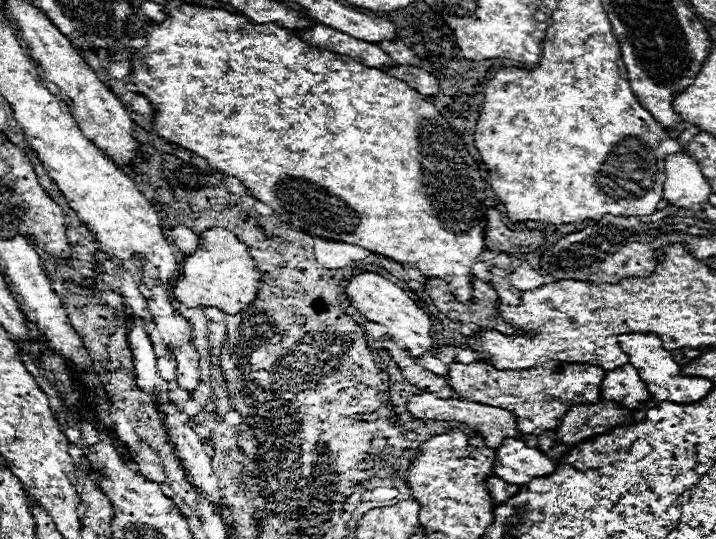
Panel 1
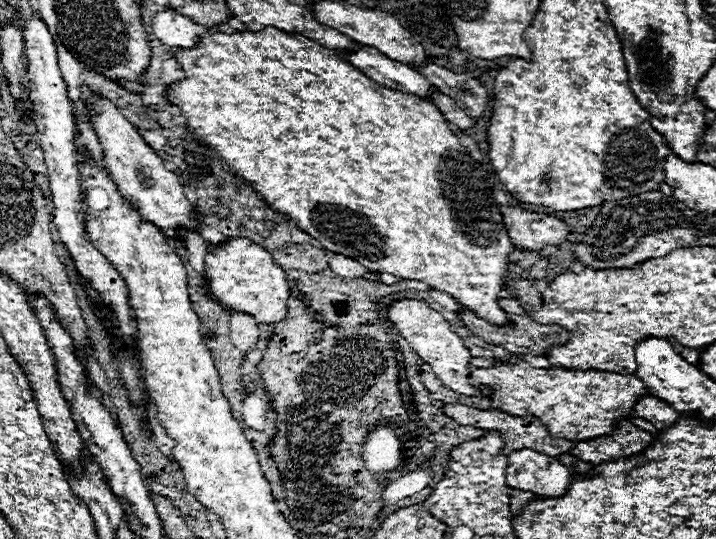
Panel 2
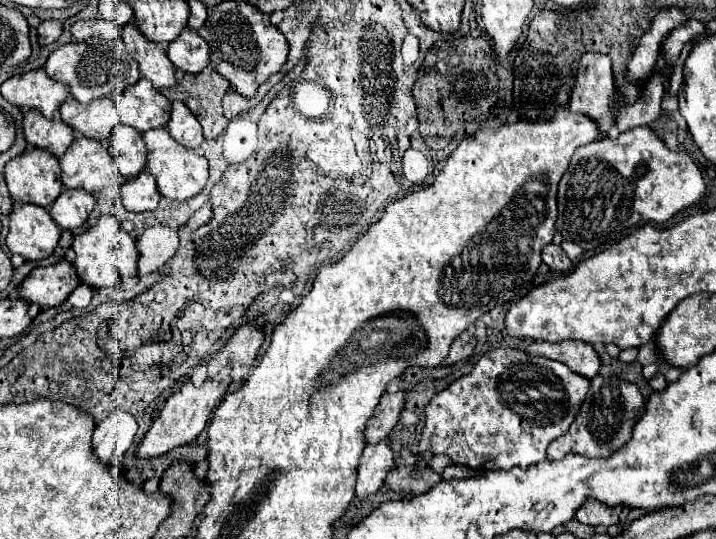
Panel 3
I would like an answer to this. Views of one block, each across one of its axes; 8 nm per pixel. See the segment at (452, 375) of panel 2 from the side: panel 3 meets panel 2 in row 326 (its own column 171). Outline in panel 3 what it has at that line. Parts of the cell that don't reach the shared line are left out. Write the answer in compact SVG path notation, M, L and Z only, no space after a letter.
M224 368L214 380L206 380L200 388L196 388L190 382L184 382L180 392L176 392L174 396L170 396L166 400L164 408L160 410L160 416L152 422L152 426L144 434L142 442L136 446L134 456L142 458L142 460L158 458L178 446L184 446L184 444L190 444L192 440L196 440L198 434L206 428L210 414L216 410L216 406L222 402L224 394L228 392L228 386L230 386L230 368Z

